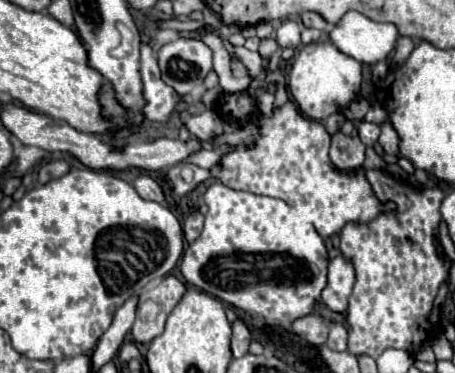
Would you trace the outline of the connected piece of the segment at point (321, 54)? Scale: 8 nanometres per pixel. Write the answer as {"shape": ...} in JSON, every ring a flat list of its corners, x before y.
{"shape":[[317,41,303,45,299,55,291,63,289,71,289,93,297,105,297,109,315,121,323,121,325,117,339,113,349,107,353,99,361,91,361,63,343,55,331,41]]}

